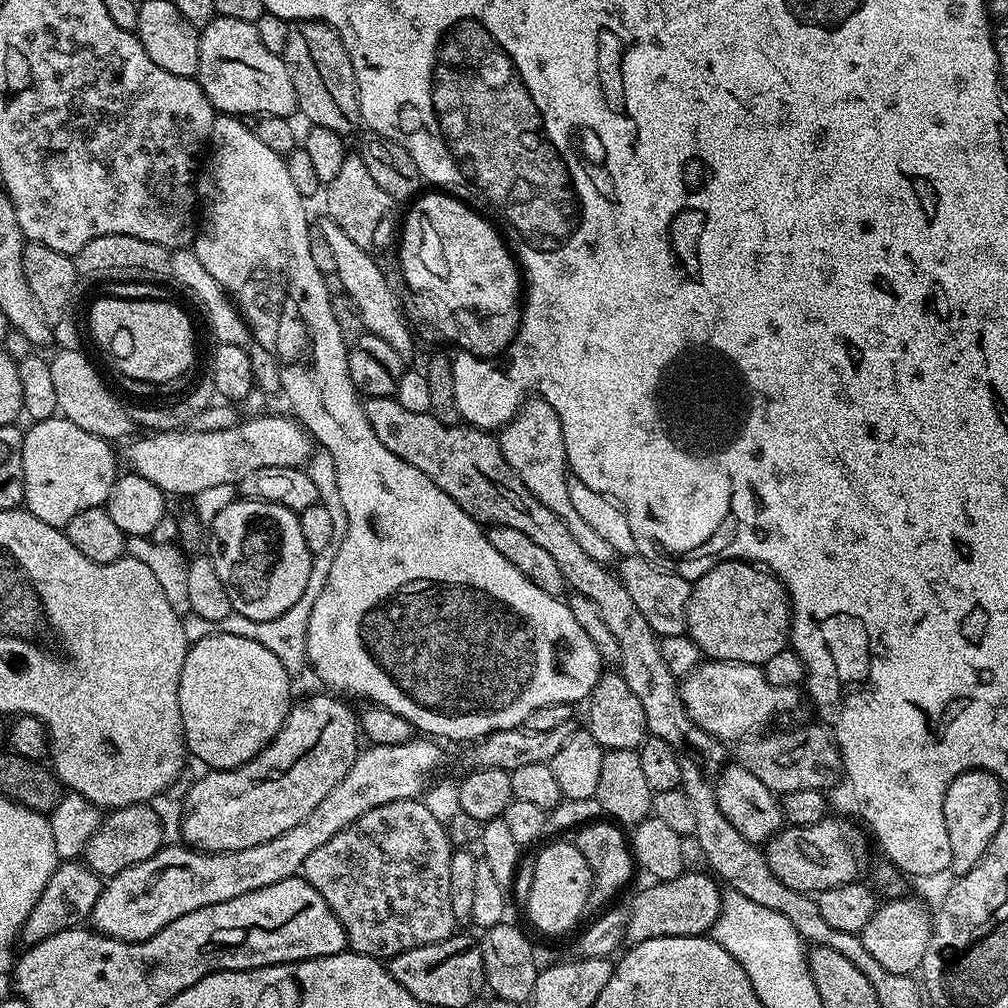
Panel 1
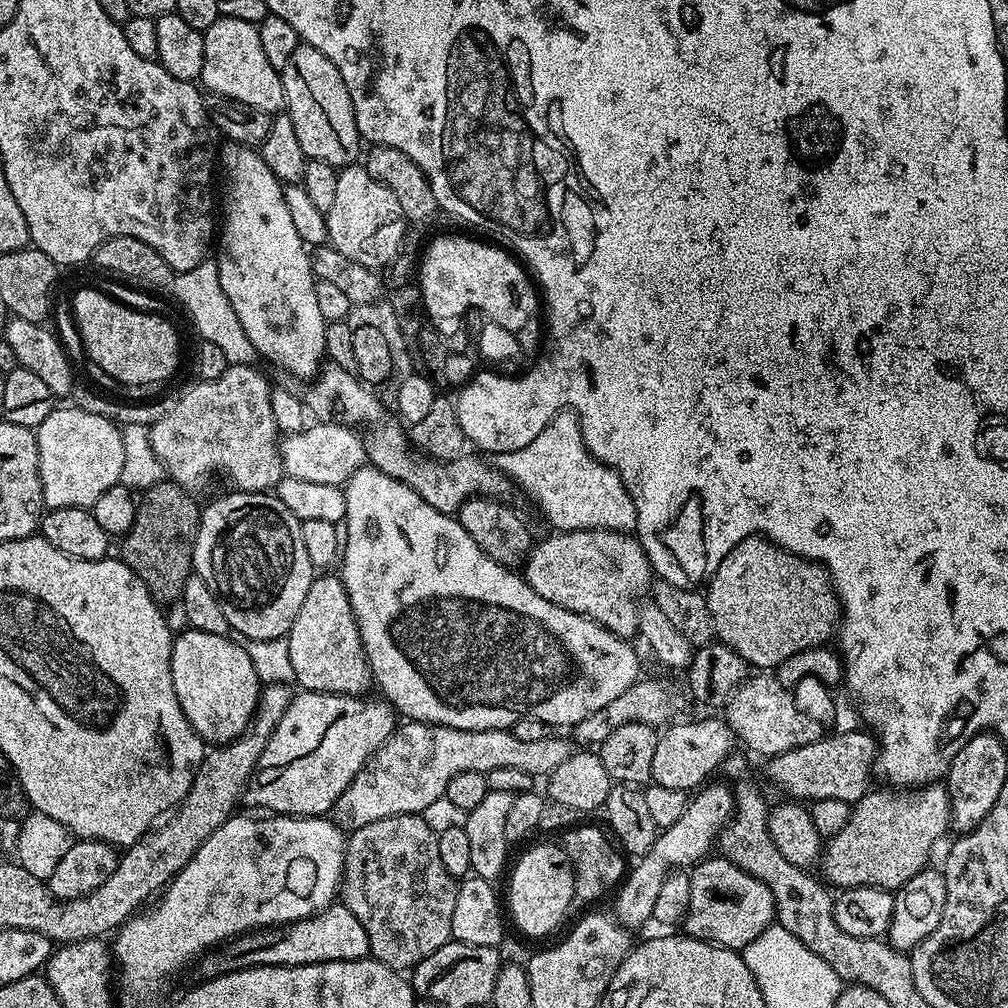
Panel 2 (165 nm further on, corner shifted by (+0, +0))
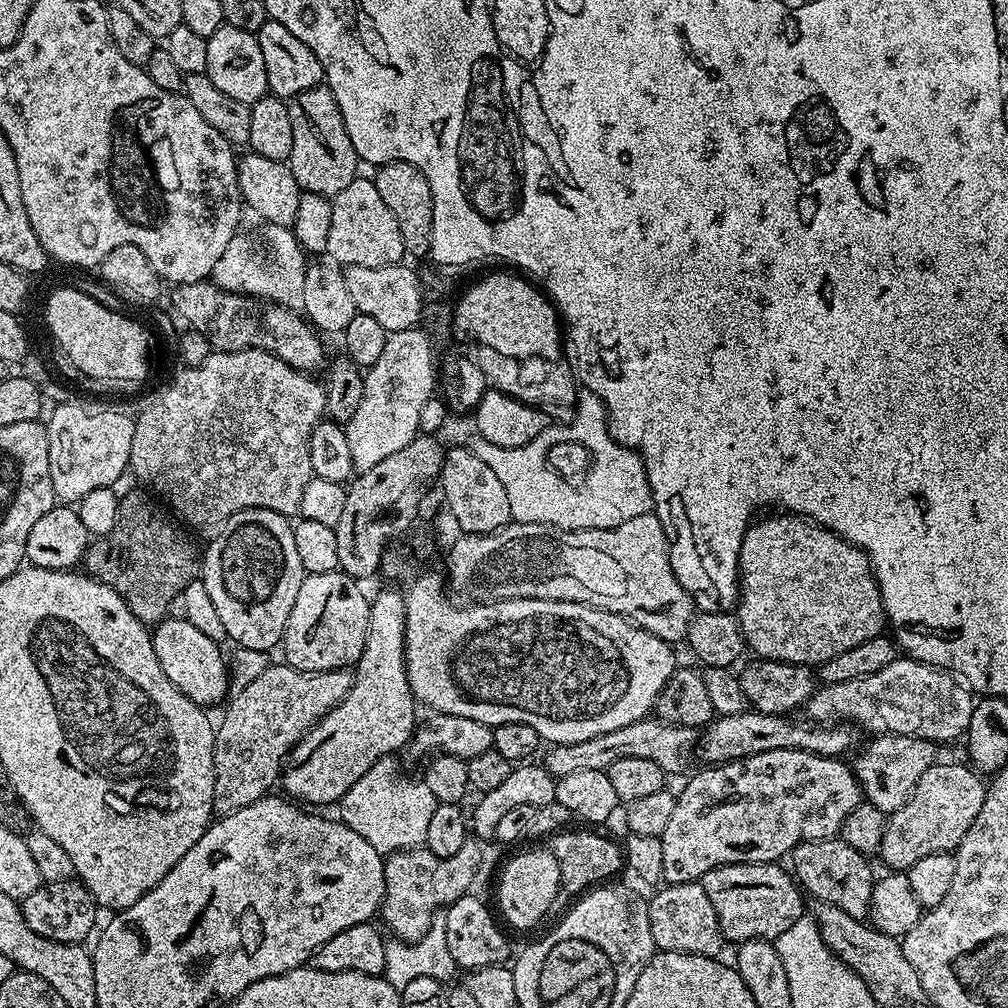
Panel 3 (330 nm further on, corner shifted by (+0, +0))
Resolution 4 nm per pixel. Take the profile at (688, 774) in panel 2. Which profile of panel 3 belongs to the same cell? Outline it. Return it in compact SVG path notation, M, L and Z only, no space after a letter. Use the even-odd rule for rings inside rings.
M745 710L730 716L716 716L712 723L699 733L698 754L700 752L705 765L715 766L779 748L801 748L803 752L812 752L815 756L840 758L845 755L843 752L851 753L857 747L857 733L851 727L804 724L795 724L787 715L771 716L755 710Z

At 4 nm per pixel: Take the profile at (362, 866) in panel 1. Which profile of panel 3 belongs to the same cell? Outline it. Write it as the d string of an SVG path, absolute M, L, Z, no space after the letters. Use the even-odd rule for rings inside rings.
M469 838L462 850L458 850L458 854L451 858L438 858L423 846L406 848L389 855L384 862L384 902L378 913L379 919L384 919L383 927L388 927L392 931L391 935L398 940L415 942L423 938L441 910L447 909L448 905L458 898L469 895L471 888L468 887L475 882L476 875L484 864L483 847L485 848L485 845L479 839Z

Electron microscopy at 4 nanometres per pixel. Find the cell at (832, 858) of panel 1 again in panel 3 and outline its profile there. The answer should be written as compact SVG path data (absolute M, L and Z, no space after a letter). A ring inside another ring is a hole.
M943 762L932 764L930 770L926 770L926 774L918 778L918 786L914 786L912 797L908 799L906 806L902 806L887 817L888 825L882 834L882 846L878 856L889 864L887 866L889 869L907 870L910 866L914 866L914 862L926 858L926 854L952 852L962 842L962 838L966 838L966 830L974 826L974 818L978 818L978 810L982 810L986 784L985 781L980 781L983 780L981 773L967 763L964 764L943 764Z

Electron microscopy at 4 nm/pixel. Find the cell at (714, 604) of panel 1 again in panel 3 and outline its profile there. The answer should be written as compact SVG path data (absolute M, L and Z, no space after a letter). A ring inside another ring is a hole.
M783 514L784 516L772 516L769 520L757 519L748 525L744 537L740 543L740 566L738 569L738 589L740 588L740 601L736 604L734 615L740 628L744 632L744 643L749 649L756 651L755 655L762 660L777 660L787 664L807 664L819 666L826 663L830 658L838 658L846 650L853 646L862 646L862 642L872 640L881 635L886 628L886 617L884 615L884 603L880 587L876 581L876 575L872 572L872 564L868 556L860 548L854 547L842 537L836 535L830 528L821 526L811 519L800 514Z

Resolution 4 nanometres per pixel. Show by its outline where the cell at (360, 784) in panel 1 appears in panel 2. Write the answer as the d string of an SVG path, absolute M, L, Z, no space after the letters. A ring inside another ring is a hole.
M404 722L397 727L392 733L392 737L378 749L377 752L368 759L362 766L362 770L358 770L356 777L350 782L350 786L346 786L346 790L342 790L342 794L338 798L338 802L331 810L331 819L335 820L336 825L343 828L345 833L351 834L354 830L358 830L362 826L366 826L370 822L378 822L382 818L390 818L391 816L401 816L401 814L423 814L432 802L445 797L444 791L446 786L450 786L450 778L463 772L482 772L487 773L490 770L503 770L505 766L509 770L526 770L526 774L530 774L533 778L547 778L554 770L558 770L558 766L562 766L562 762L566 762L566 758L570 758L574 751L574 744L571 739L563 740L556 734L550 734L546 738L538 738L538 742L526 742L525 740L514 738L514 734L506 728L491 728L490 730L462 730L461 728L451 728L450 726L442 726L441 724L421 724L419 722Z

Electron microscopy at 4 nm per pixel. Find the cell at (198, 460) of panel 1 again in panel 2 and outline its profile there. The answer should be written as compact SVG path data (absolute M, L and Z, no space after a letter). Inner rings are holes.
M321 424L305 427L303 432L287 433L280 440L280 454L284 458L284 471L305 482L326 482L327 484L347 484L357 470L365 467L366 453L359 431L347 424Z

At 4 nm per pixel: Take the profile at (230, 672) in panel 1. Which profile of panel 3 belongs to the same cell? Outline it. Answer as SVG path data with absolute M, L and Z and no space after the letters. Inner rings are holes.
M165 618L155 625L152 632L154 654L162 666L162 674L182 690L186 698L201 706L216 704L229 695L229 665L226 656L220 653L221 645L215 640L206 638L188 620ZM225 695L225 696L224 696ZM224 696L224 697L223 697Z

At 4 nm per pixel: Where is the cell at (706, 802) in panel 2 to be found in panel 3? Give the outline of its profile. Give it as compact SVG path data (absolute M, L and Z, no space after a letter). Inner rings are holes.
M779 748L778 750L766 750L762 754L747 756L741 760L731 760L729 764L718 764L715 766L701 767L701 772L697 776L692 776L688 780L688 785L676 796L674 814L670 817L670 822L666 830L660 836L662 842L662 870L664 880L668 884L690 884L703 881L707 872L714 870L718 866L727 864L771 864L783 861L802 842L807 840L830 840L839 833L840 828L846 822L846 814L854 810L862 802L860 781L856 779L855 773L847 763L843 764L843 759L835 756L815 756L812 752L803 752L801 748Z

